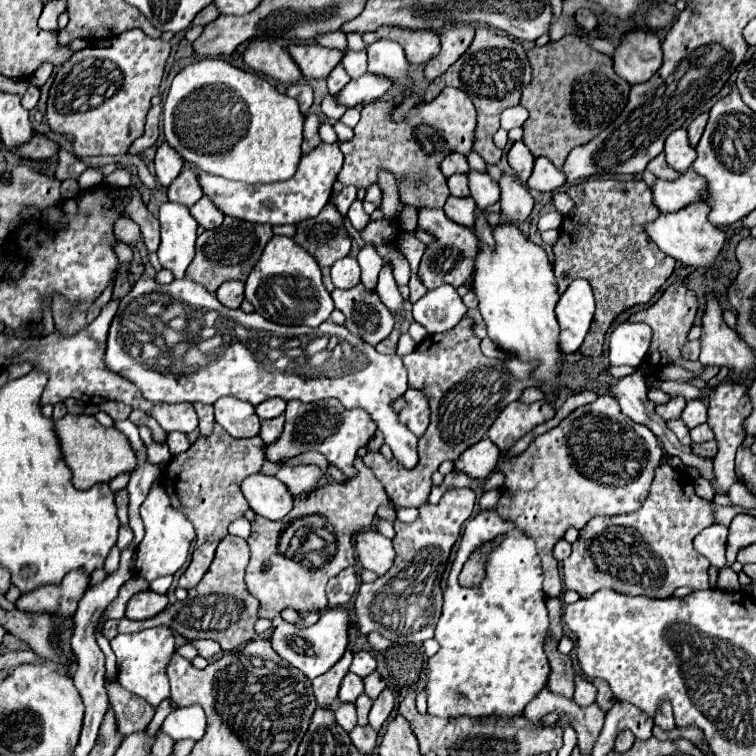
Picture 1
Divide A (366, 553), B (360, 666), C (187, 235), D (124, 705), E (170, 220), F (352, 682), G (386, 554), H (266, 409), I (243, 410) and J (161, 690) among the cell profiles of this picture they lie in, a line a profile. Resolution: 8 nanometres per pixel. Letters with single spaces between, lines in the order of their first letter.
A G
B
C E
D
F
H
I
J

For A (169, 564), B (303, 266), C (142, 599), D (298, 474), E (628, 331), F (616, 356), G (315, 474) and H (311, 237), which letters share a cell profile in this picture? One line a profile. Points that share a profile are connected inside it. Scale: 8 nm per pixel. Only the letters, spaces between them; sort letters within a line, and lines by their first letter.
A
B
C
D G
E F
H

